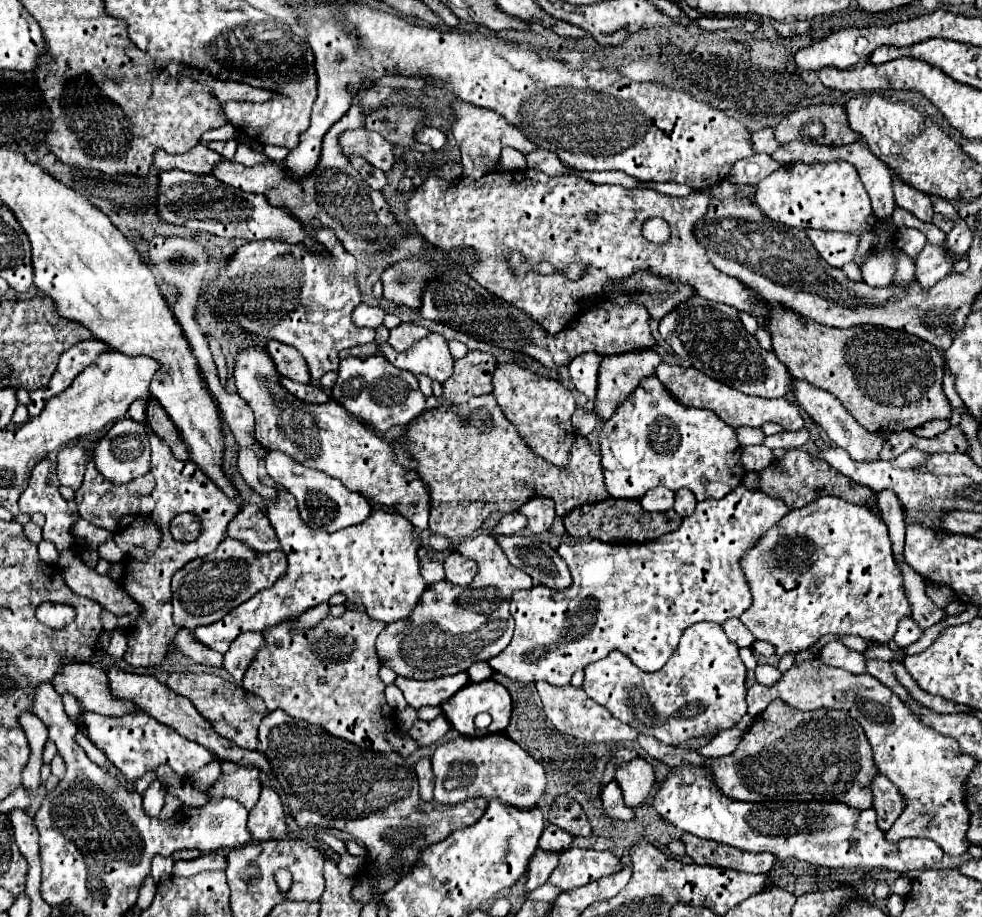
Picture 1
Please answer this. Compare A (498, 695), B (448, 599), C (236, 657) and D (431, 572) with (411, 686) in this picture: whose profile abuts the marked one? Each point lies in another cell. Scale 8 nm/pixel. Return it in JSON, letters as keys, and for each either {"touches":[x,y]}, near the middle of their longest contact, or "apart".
{"A":{"touches":[454,693]},"B":{"touches":[431,678]},"C":"apart","D":"apart"}

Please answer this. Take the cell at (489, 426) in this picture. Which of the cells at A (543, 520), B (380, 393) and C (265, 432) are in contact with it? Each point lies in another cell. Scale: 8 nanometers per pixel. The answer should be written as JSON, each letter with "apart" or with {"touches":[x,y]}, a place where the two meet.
{"A":{"touches":[544,497]},"B":{"touches":[415,417]},"C":{"touches":[429,495]}}

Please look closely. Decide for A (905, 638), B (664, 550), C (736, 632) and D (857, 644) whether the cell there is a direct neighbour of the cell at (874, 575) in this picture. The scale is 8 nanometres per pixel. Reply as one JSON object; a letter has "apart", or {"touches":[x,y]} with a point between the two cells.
{"A":{"touches":[899,623]},"B":{"touches":[743,556]},"C":{"touches":[747,628]},"D":{"touches":[857,636]}}

